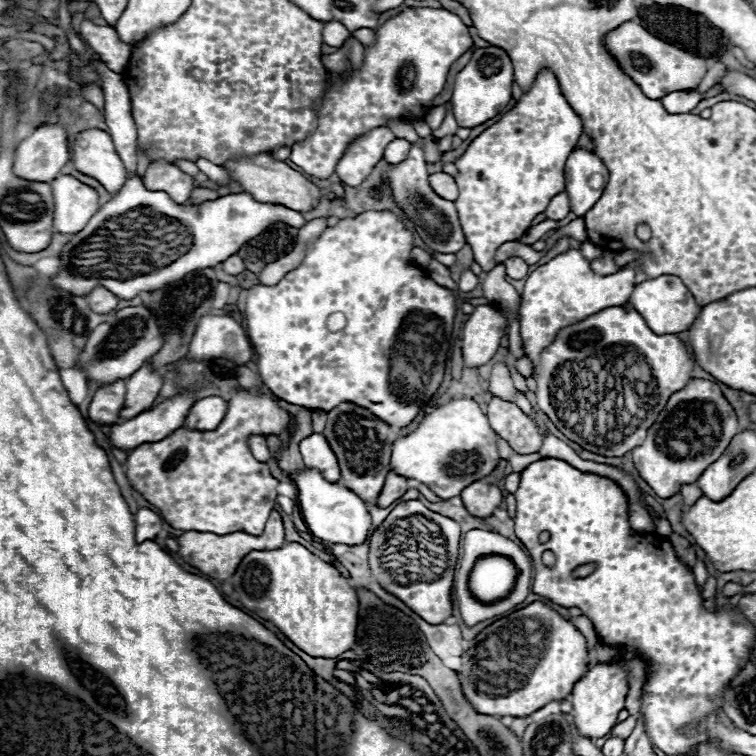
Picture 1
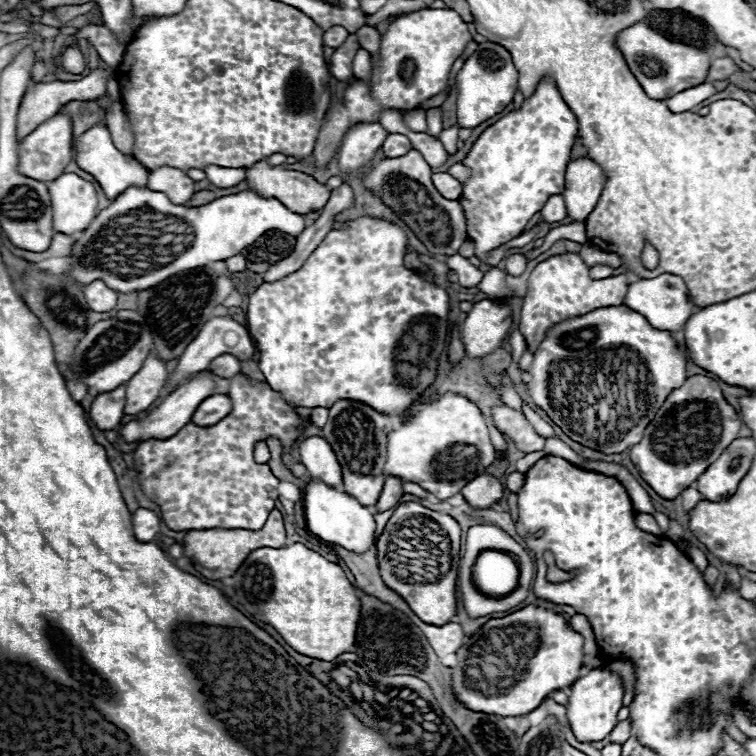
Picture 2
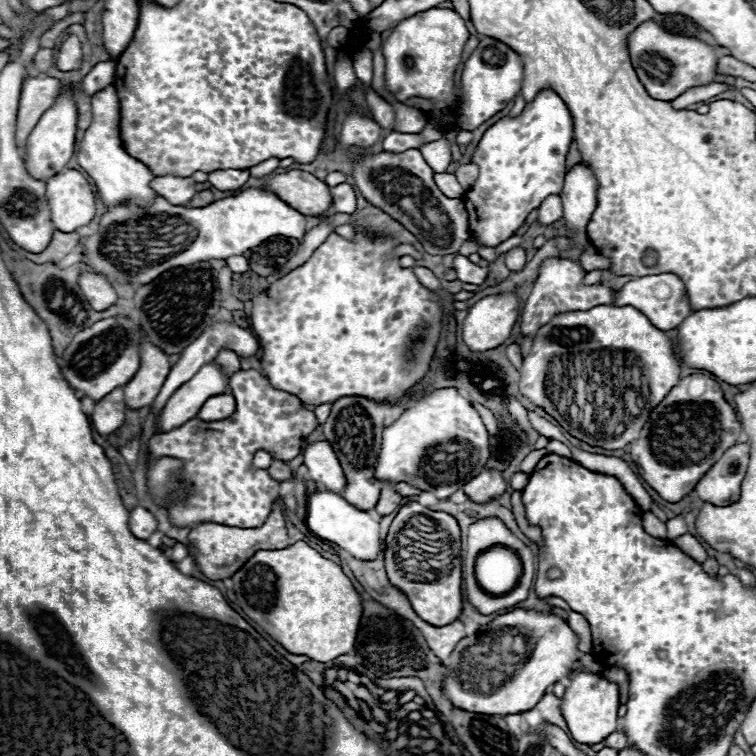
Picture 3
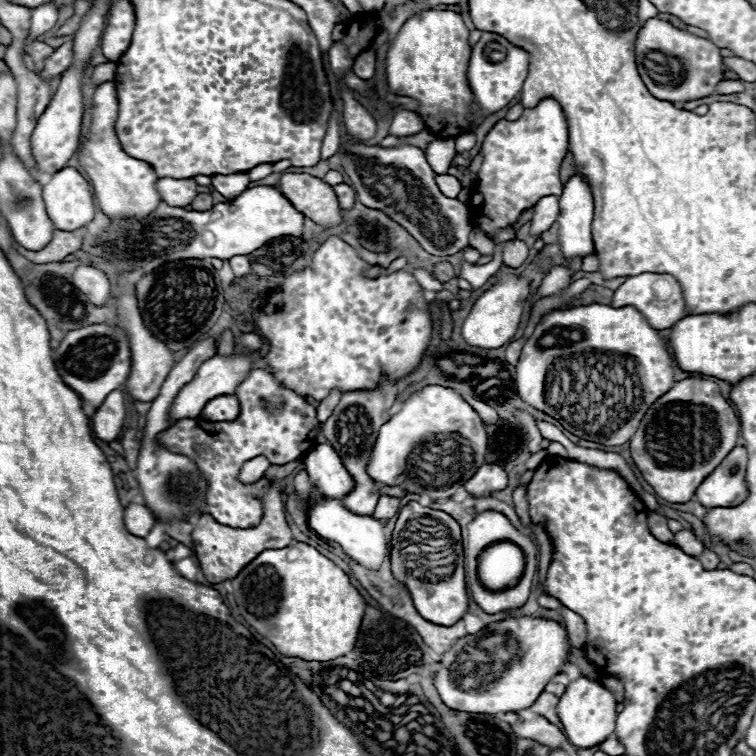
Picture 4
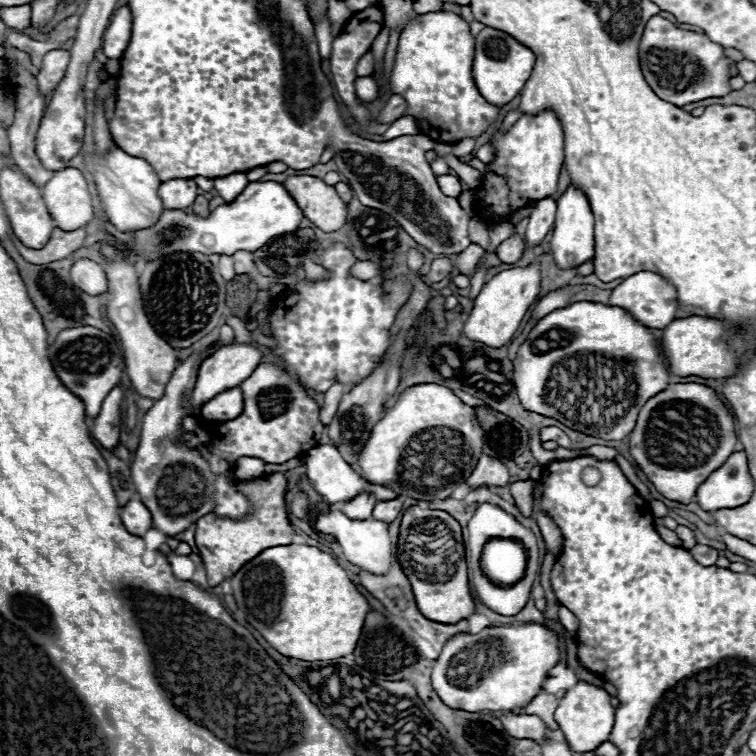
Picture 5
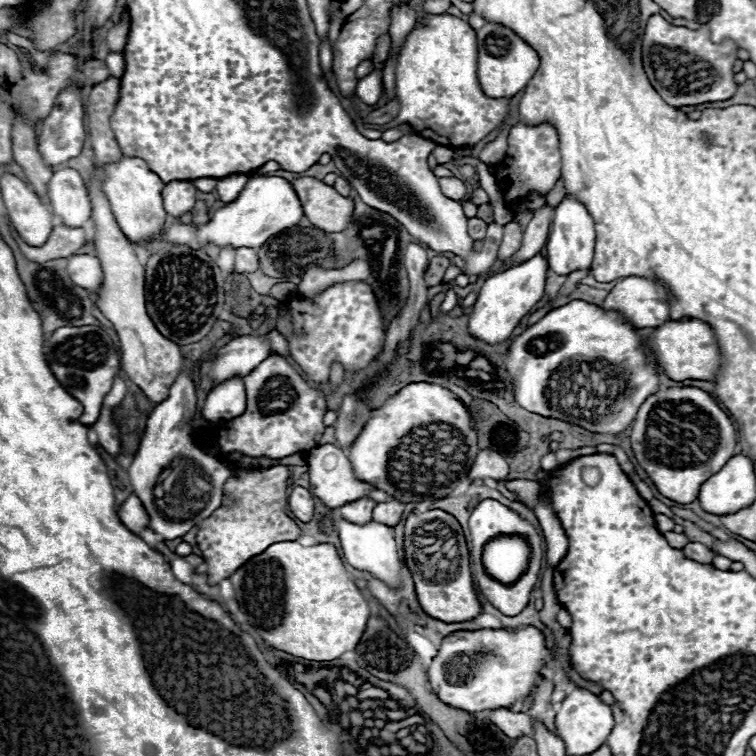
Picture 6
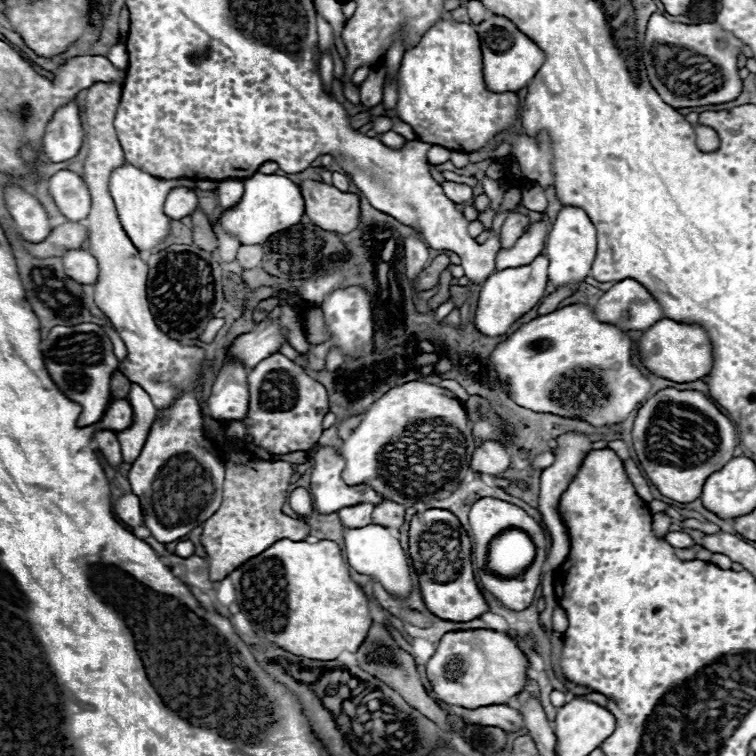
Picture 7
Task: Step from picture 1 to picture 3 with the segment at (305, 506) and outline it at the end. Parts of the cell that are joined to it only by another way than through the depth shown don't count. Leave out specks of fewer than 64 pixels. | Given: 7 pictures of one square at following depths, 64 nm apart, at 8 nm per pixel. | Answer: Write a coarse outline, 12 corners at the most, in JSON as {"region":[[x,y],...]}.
{"region":[[336,492],[310,494],[306,526],[360,560],[384,550],[378,520]]}

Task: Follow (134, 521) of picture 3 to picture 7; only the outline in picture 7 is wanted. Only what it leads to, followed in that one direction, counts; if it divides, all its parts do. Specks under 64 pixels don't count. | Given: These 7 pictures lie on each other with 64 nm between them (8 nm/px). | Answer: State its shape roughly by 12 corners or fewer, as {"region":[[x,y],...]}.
{"region":[[124,494],[116,502],[118,518],[130,528],[142,526],[140,500]]}

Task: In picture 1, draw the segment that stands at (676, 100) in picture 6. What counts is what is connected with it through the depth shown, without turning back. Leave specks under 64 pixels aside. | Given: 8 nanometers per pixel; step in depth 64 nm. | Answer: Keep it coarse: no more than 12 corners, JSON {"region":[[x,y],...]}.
{"region":[[636,22],[604,46],[648,98],[692,90],[704,58]]}

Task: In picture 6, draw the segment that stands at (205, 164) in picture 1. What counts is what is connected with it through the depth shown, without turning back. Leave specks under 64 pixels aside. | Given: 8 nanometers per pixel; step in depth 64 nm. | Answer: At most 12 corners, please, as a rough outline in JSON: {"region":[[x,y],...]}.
{"region":[[244,174],[220,178],[216,182],[224,204],[236,200],[244,190]]}

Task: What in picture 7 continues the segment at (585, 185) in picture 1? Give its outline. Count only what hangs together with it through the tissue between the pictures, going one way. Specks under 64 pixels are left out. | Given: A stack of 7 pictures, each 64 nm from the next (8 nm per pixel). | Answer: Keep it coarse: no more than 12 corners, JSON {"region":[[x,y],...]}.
{"region":[[562,206],[546,240],[548,278],[580,286],[596,256],[582,208]]}

